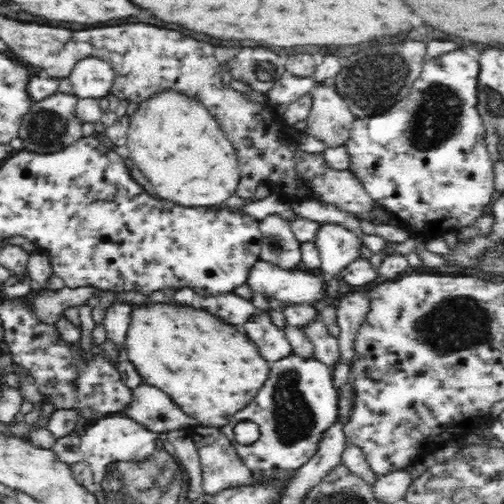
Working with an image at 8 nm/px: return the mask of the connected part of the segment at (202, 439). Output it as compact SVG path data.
M200 423L195 426L192 438L198 447L203 492L214 494L230 486L254 482L252 471L221 429Z

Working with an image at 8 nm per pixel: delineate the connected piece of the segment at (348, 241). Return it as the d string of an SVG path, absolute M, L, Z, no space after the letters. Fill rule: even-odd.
M335 223L321 225L313 240L321 256L321 268L317 271L332 278L360 257L360 239L353 231Z

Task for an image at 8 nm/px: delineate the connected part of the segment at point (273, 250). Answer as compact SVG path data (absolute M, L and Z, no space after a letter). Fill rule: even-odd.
M268 215L259 220L262 233L259 258L283 270L301 267L301 242L291 231L288 220L281 215Z

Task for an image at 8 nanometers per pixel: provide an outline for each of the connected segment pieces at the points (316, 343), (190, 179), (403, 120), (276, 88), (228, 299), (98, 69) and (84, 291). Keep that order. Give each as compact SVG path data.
M316 312L312 322L299 327L306 338L312 341L314 357L320 362L327 364L332 369L332 364L341 358L336 336L332 336L328 330L323 316Z
M174 88L156 92L138 103L138 109L129 117L126 148L135 169L140 170L152 183L160 197L184 207L223 206L235 195L240 182L240 162L234 146L218 125L211 112L194 96L188 96Z
M454 50L454 52L442 54L442 56L438 56L437 58L428 59L421 67L421 72L413 82L409 93L400 100L400 102L393 104L382 114L358 118L353 122L350 137L345 143L346 149L348 149L348 155L350 155L351 159L349 171L356 175L356 178L360 179L368 195L380 205L380 207L384 207L386 212L391 212L393 216L397 217L399 224L401 224L411 236L419 236L419 238L428 238L430 240L443 237L449 231L455 232L458 230L458 226L468 226L468 224L472 224L474 220L478 220L478 218L484 214L484 210L493 202L492 193L495 191L494 181L492 180L493 163L485 146L485 127L477 109L478 97L476 96L476 86L478 72L478 66L476 66L474 58L470 58L470 56L464 54L462 50Z
M284 74L279 80L273 81L272 88L263 97L268 97L269 102L277 104L290 104L300 96L308 95L308 92L316 86L313 77L301 78L291 74Z
M233 292L204 294L200 302L202 302L202 309L217 316L222 322L235 327L240 327L244 322L248 322L250 316L257 310L252 300L236 296Z
M86 56L82 60L76 60L68 77L77 97L99 99L106 97L110 92L114 69L108 61Z
M95 286L73 289L64 287L58 291L42 289L42 292L33 298L33 309L46 324L56 324L67 308L84 304L98 292L98 289L101 290Z

